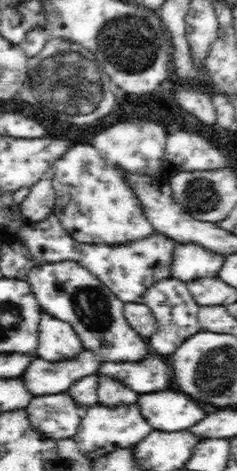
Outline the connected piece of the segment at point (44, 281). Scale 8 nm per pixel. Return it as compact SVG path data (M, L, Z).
M72 260L38 264L30 270L27 281L43 310L70 323L84 350L93 352L102 363L140 361L149 356L146 340L127 323L123 315L123 302L83 265Z

